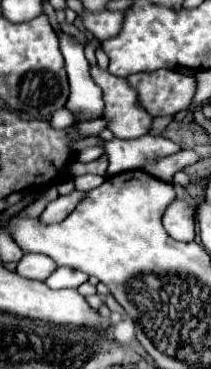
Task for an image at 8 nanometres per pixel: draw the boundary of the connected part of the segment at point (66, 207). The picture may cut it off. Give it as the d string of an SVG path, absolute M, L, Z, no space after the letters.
M73 191L73 193L69 193L69 195L59 195L55 201L51 201L47 207L45 207L45 211L41 213L41 219L43 221L47 221L47 223L57 223L57 221L63 221L75 207L77 207L77 203L85 197L87 193L85 191Z

